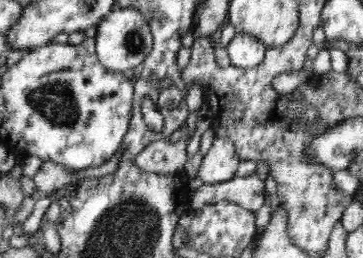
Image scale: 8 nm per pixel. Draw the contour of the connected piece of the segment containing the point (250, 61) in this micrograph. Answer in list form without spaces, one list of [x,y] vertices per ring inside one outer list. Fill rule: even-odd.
[[[235,33],[229,41],[226,52],[229,53],[233,67],[249,69],[259,66],[265,58],[267,46],[247,33]]]

